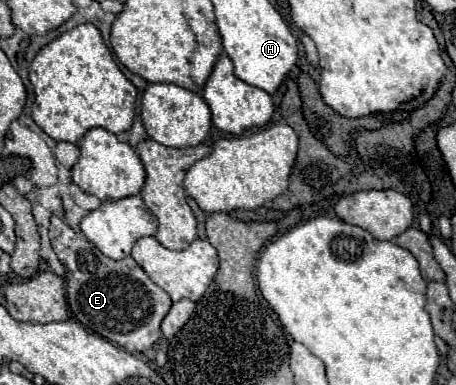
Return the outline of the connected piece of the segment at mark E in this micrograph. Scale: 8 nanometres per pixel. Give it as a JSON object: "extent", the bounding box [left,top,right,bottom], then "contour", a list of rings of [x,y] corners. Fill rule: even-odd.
{"extent":[49,217,171,353],"contour":[[[51,217],[49,237],[59,261],[65,265],[67,301],[77,321],[129,353],[149,349],[161,337],[159,325],[171,307],[171,297],[147,277],[133,257],[121,261],[105,257],[83,233],[73,231],[57,217]]]}

